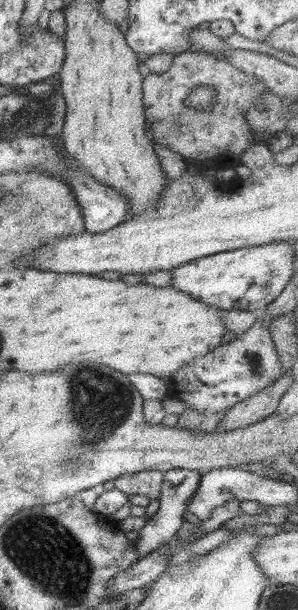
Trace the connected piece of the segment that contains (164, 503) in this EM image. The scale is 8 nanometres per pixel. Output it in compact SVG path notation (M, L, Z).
M174 468L164 473L164 480L158 496L160 507L151 517L147 518L146 525L138 531L138 538L132 541L135 549L141 556L144 556L167 543L176 539L178 529L184 522L184 512L186 512L187 502L194 496L202 474L194 470Z

